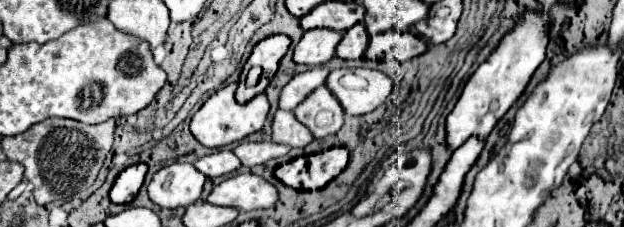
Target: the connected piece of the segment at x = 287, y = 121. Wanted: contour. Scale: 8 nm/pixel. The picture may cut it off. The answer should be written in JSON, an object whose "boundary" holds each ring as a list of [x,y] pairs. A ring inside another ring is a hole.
{"boundary":[[[276,111],[272,121],[272,139],[290,147],[306,147],[314,141],[314,135],[306,125],[300,125],[292,111]]]}

